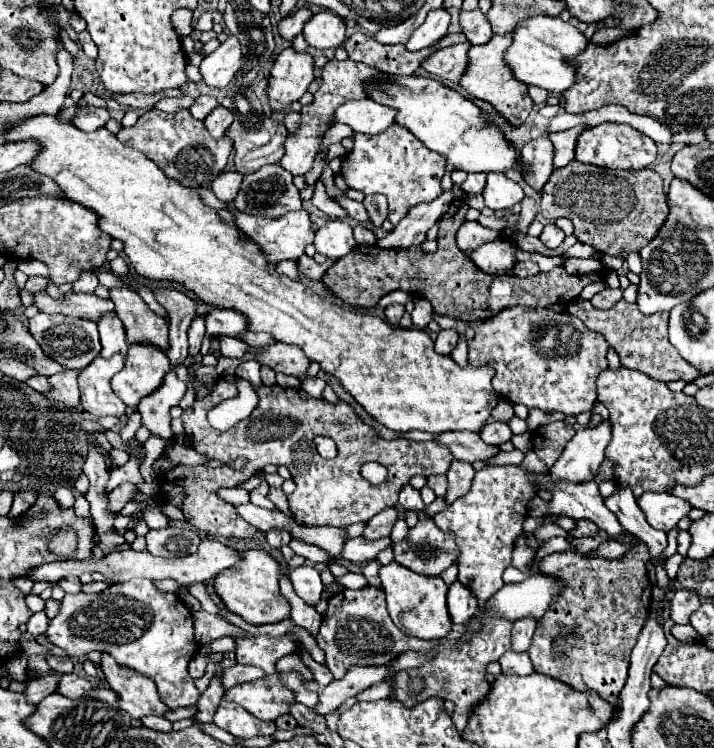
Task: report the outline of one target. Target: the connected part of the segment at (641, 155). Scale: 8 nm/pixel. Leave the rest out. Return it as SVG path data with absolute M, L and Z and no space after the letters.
M597 124L593 128L587 128L577 138L577 150L575 150L575 158L579 162L595 164L601 168L621 168L621 170L647 168L655 160L655 154L657 154L655 142L643 132L631 128L629 124Z

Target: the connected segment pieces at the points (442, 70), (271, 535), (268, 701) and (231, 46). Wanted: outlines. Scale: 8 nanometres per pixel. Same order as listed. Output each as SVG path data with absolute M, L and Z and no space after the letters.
M469 42L465 44L455 44L455 46L449 46L449 48L443 48L443 50L437 50L433 52L421 66L435 74L437 78L447 78L451 82L459 82L469 66Z
M271 530L271 532L267 532L267 542L269 542L271 548L281 548L281 546L287 546L291 542L291 538L289 538L287 532Z
M269 674L225 692L225 698L241 704L261 720L277 720L295 702L295 692L281 682L281 674Z
M229 36L215 52L203 58L199 70L203 74L205 84L223 88L237 76L237 72L241 70L241 64L243 64L241 44L235 36Z

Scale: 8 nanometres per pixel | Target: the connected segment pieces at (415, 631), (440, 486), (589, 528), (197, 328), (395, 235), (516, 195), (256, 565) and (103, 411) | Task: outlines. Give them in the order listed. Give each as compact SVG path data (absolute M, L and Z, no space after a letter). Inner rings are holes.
M393 560L391 564L381 566L379 578L383 582L383 592L387 594L387 610L397 628L421 640L439 640L451 632L453 622L447 610L447 584L439 576L417 574Z
M441 474L429 476L429 478L427 478L427 486L429 486L437 496L441 496L441 494L445 494L445 490L447 490L447 478L441 476Z
M577 520L577 528L571 532L575 538L579 538L579 536L593 536L593 534L597 534L599 532L599 526L597 524L593 524L593 522L589 522L589 520Z
M197 314L187 330L187 336L189 336L189 354L195 356L201 348L201 342L205 338L205 314Z
M453 188L443 190L441 196L437 196L433 202L421 202L413 206L407 216L381 240L377 240L377 246L381 248L407 248L407 246L419 246L425 242L427 230L443 218L443 214L449 210L449 204L453 200Z
M489 174L487 186L483 190L485 204L493 210L503 210L515 206L523 198L523 190L519 184L511 182L505 174Z
M247 550L245 562L225 570L215 578L215 592L221 596L229 612L239 614L249 624L273 624L291 616L291 606L279 590L279 580L287 576L283 566L265 550Z
M115 354L105 360L97 356L87 368L81 370L79 390L81 390L81 406L93 416L127 416L127 406L111 388L111 378L123 368L125 356Z

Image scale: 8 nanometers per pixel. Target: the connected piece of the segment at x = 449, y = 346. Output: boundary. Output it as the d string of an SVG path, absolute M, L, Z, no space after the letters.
M441 330L435 340L435 352L437 354L451 354L451 350L457 346L459 334L455 330Z

